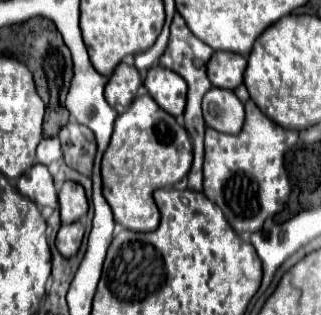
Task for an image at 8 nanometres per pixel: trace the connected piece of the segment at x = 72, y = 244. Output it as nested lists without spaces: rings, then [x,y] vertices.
[[[75,222],[75,224],[63,224],[63,226],[59,228],[57,240],[55,240],[57,250],[59,250],[65,258],[75,256],[77,250],[81,248],[83,234],[85,234],[85,228],[83,228],[81,222]]]

